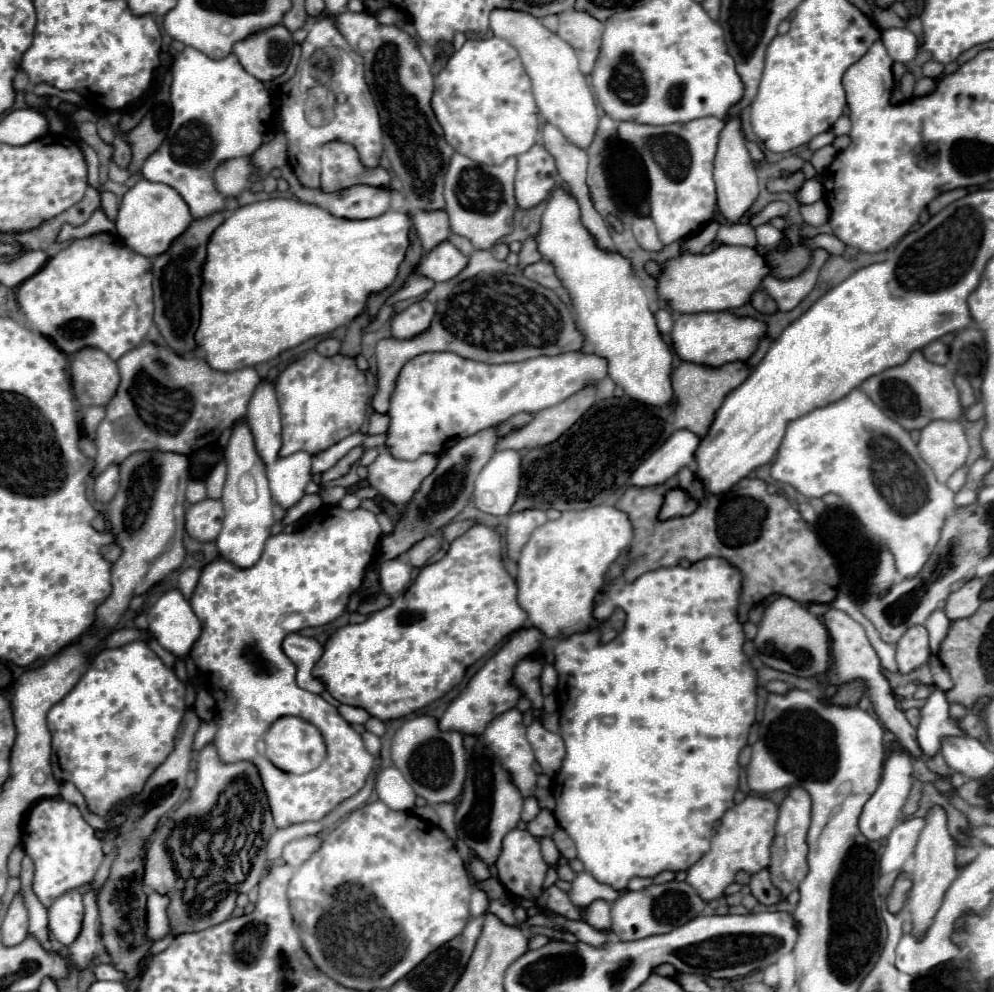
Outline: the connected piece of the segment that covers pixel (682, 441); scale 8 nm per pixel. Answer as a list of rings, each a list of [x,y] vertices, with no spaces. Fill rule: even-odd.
[[[675,431],[637,471],[633,471],[627,487],[655,487],[667,483],[681,467],[693,467],[693,453],[699,437],[691,431]]]

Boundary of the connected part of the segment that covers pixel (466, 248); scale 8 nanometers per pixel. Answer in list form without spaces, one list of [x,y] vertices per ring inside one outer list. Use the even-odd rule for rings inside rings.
[[[451,233],[451,235],[449,235],[449,241],[451,241],[463,255],[467,255],[467,257],[473,253],[473,245],[471,245],[465,237],[459,237],[459,235],[453,235],[453,233]]]

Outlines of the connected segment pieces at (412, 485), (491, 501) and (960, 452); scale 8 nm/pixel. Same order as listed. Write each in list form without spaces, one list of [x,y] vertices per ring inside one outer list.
[[[381,449],[373,465],[369,465],[369,485],[397,505],[405,505],[419,489],[421,481],[435,469],[435,455],[421,455],[417,461],[399,461]]]
[[[513,449],[497,451],[475,481],[475,505],[493,515],[507,515],[517,499],[521,479],[521,455]]]
[[[933,421],[921,429],[917,443],[921,459],[933,469],[939,483],[965,465],[969,455],[969,443],[961,421]]]

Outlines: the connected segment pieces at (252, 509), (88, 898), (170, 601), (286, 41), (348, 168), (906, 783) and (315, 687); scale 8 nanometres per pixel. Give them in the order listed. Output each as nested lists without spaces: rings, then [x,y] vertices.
[[[239,419],[233,425],[233,433],[225,449],[225,463],[227,463],[227,481],[221,497],[225,505],[225,519],[223,519],[223,529],[215,543],[223,559],[245,569],[259,561],[263,553],[263,545],[271,535],[271,525],[275,521],[273,499],[265,475],[265,463],[255,451],[255,441],[245,419]]]
[[[89,889],[83,893],[83,905],[85,905],[85,917],[79,937],[69,945],[69,961],[77,969],[85,969],[91,959],[105,949],[101,947],[99,927],[97,927],[97,889]]]
[[[171,589],[147,613],[149,631],[175,657],[185,657],[201,633],[201,623],[179,589]]]
[[[273,25],[235,43],[233,53],[247,73],[257,77],[259,81],[273,81],[275,77],[285,73],[291,59],[291,33],[283,25]]]
[[[331,141],[323,145],[321,151],[321,191],[341,191],[341,187],[349,187],[349,183],[381,183],[381,187],[391,187],[391,173],[385,167],[373,167],[373,171],[365,171],[361,167],[361,159],[357,149],[349,143]]]
[[[901,747],[891,749],[891,753],[885,759],[881,783],[879,783],[877,791],[873,793],[873,797],[865,803],[863,813],[859,817],[859,829],[867,839],[883,841],[889,835],[889,831],[893,831],[893,827],[897,825],[897,821],[901,817],[901,809],[903,809],[903,805],[911,793],[911,785],[913,785],[911,775],[913,775],[913,759]]]
[[[291,633],[283,639],[283,651],[285,655],[295,663],[297,667],[297,685],[305,691],[311,691],[311,693],[321,693],[325,687],[319,679],[315,679],[311,675],[311,669],[313,665],[319,661],[321,653],[323,653],[323,645],[317,643],[315,639],[311,637],[303,637],[299,633]]]

